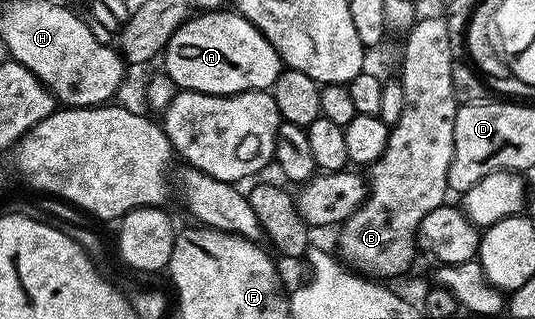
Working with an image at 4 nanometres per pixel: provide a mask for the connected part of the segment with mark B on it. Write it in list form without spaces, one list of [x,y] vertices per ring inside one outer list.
[[[419,18],[404,36],[406,48],[402,51],[402,75],[400,75],[401,85],[408,93],[404,111],[400,119],[391,126],[384,153],[368,168],[368,194],[365,203],[341,224],[337,232],[338,247],[343,255],[341,258],[354,261],[363,267],[361,268],[363,272],[371,271],[366,273],[382,281],[392,275],[404,274],[413,265],[414,254],[419,254],[420,251],[418,227],[433,216],[430,214],[445,201],[446,195],[448,196],[448,169],[454,156],[454,122],[460,106],[454,97],[452,85],[456,57],[450,49],[446,19]]]

